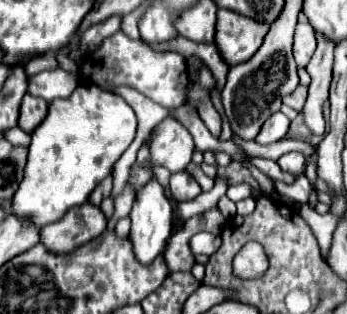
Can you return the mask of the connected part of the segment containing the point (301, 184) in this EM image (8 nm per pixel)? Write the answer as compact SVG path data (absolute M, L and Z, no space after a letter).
M305 175L296 178L292 184L285 184L279 180L272 179L277 193L286 196L298 203L306 203L312 192L312 187Z

